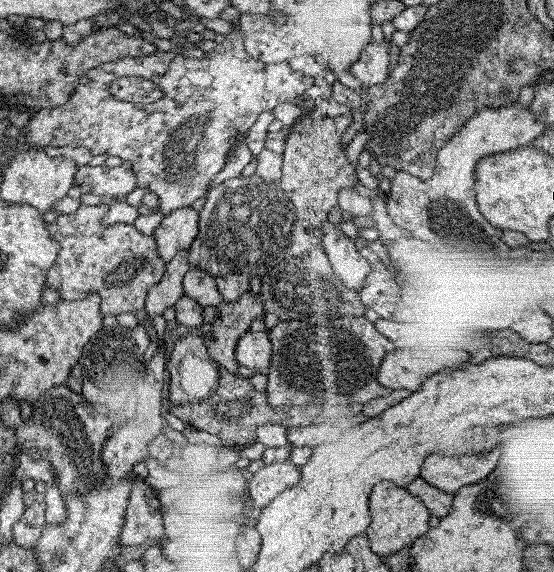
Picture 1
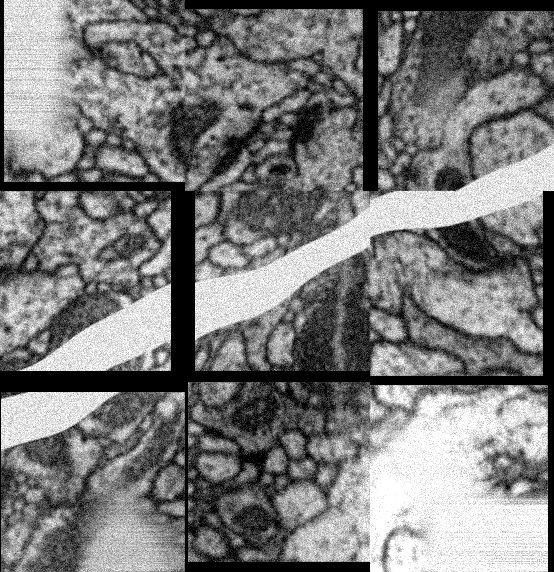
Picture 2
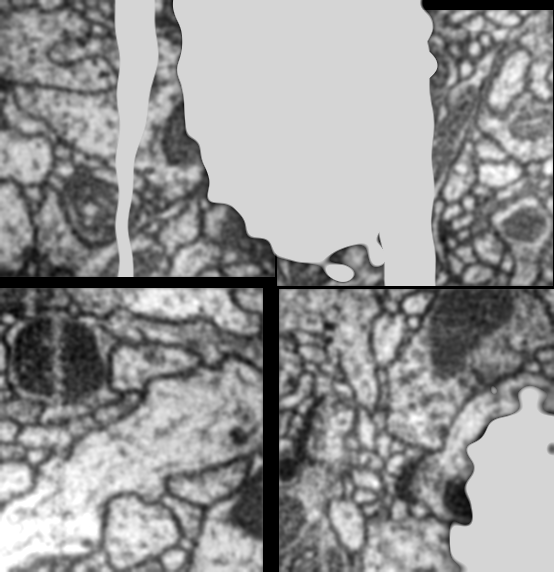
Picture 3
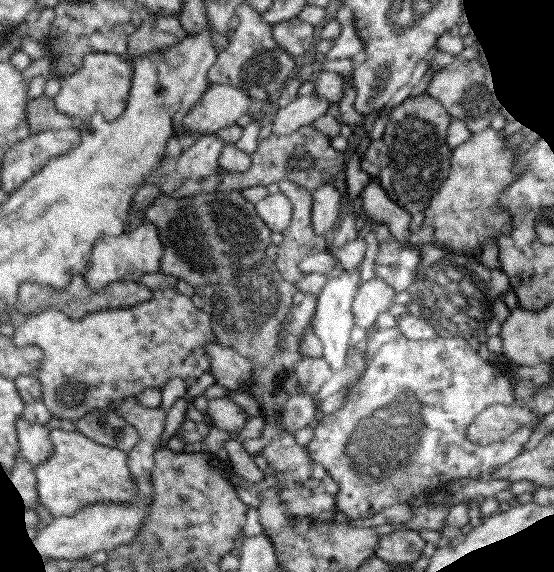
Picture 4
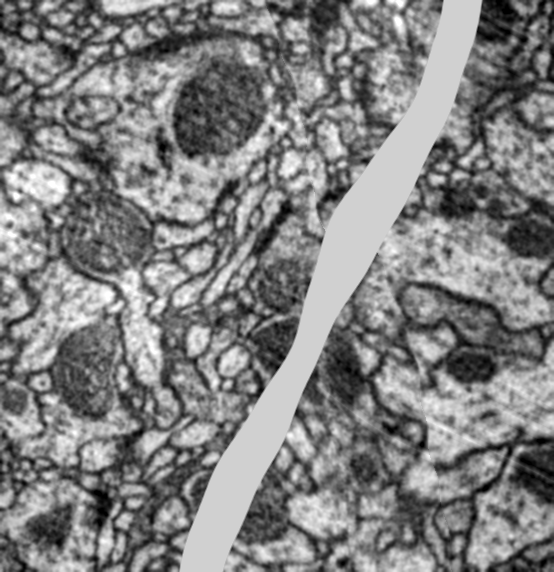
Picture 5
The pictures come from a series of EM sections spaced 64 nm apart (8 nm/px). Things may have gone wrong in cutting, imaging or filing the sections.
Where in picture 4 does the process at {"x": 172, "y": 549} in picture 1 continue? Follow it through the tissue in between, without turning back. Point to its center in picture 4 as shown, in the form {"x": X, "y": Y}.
{"x": 289, "y": 5}

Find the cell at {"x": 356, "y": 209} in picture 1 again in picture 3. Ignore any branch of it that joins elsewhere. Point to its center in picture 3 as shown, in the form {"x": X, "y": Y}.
{"x": 370, "y": 480}

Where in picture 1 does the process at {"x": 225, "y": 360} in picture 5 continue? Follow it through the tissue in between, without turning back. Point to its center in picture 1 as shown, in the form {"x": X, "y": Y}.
{"x": 253, "y": 352}

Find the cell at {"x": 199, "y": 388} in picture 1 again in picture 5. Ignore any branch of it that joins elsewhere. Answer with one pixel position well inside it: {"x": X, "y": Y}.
{"x": 199, "y": 334}

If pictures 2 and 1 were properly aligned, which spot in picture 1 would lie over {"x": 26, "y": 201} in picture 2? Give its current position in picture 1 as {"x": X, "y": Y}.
{"x": 34, "y": 225}

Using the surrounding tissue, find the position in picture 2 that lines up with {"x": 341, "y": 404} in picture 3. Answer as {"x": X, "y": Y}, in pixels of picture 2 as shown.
{"x": 338, "y": 108}

